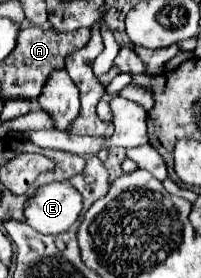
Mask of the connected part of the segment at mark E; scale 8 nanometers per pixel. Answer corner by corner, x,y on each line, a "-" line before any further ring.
68,183
42,185
26,203
26,223
44,235
68,231
82,213
82,195

